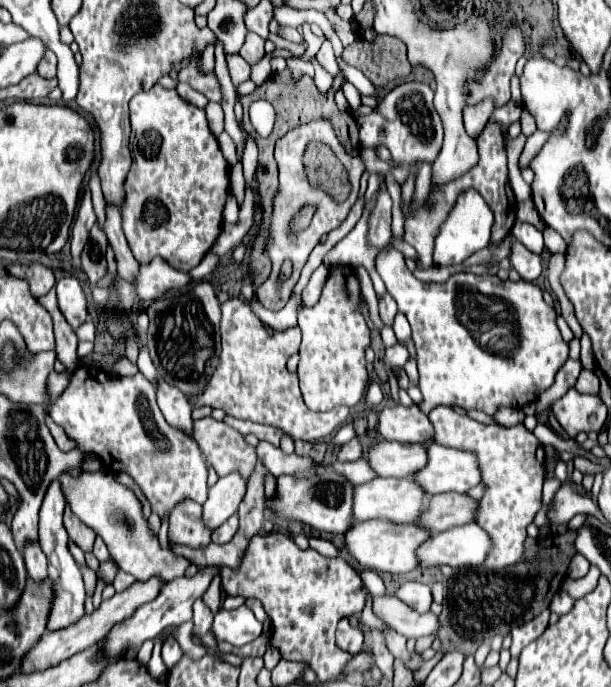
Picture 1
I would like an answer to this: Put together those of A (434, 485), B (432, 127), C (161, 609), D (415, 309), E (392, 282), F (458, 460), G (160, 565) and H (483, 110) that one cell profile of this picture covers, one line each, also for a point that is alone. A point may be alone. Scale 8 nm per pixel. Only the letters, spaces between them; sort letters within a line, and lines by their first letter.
A F
B
C
D E
G
H

